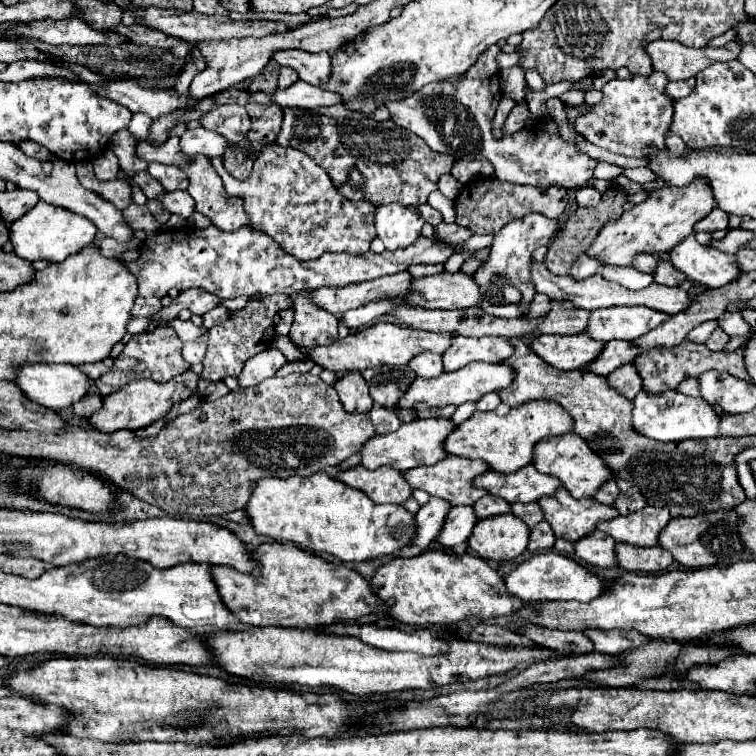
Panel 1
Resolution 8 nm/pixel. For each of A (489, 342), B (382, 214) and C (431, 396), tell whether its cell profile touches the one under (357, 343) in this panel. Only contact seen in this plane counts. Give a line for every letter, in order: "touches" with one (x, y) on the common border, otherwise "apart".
A: touches (448, 346)
B: apart
C: apart

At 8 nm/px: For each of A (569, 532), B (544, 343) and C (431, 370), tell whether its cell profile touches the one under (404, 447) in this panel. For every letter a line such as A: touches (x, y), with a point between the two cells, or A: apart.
A: apart
B: apart
C: apart

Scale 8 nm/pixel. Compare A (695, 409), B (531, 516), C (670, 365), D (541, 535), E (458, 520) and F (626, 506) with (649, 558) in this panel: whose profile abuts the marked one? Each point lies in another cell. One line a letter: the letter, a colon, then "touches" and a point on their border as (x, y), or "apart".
A: apart
B: apart
C: apart
D: apart
E: apart
F: apart

